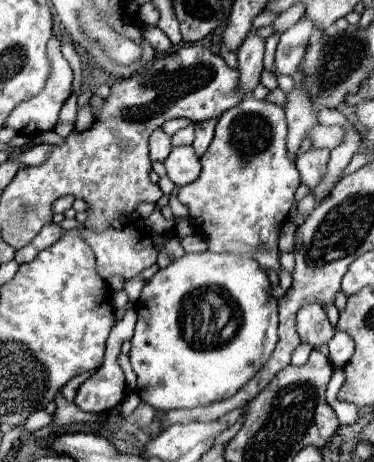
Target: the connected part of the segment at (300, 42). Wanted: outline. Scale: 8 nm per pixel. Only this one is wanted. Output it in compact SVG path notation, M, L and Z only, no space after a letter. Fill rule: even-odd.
M302 18L302 20L298 20L298 24L288 28L280 36L280 42L276 48L278 74L294 74L296 66L304 58L312 30L314 30L314 24L310 24L310 20L306 20L306 18Z

